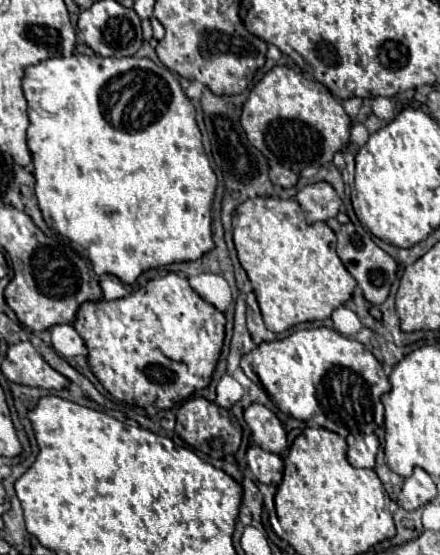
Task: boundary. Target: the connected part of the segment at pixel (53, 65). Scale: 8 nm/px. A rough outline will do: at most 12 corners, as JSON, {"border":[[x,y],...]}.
{"border":[[151,58],[25,70],[35,194],[95,274],[215,248],[195,108]]}

